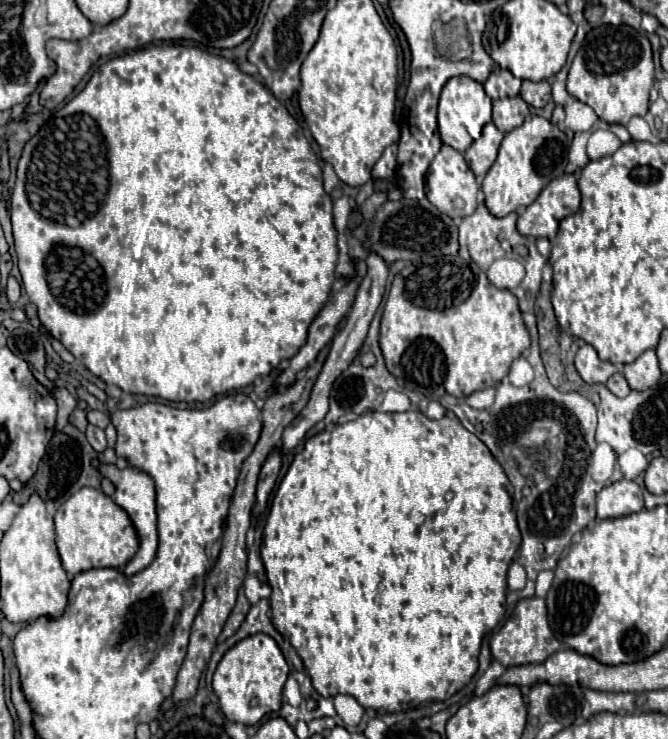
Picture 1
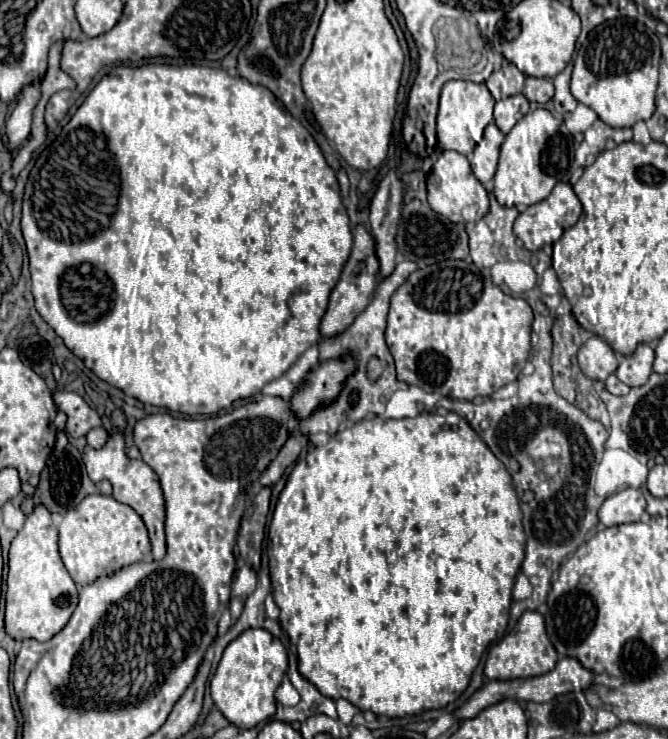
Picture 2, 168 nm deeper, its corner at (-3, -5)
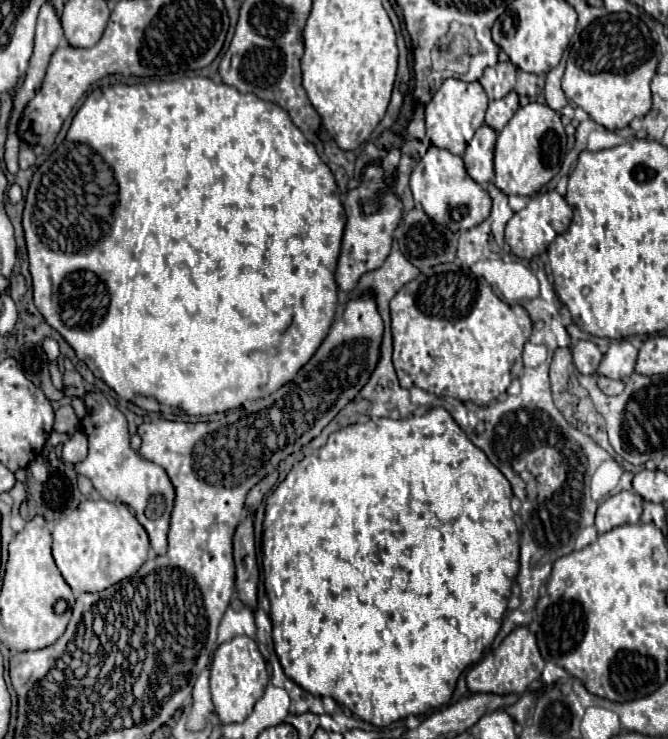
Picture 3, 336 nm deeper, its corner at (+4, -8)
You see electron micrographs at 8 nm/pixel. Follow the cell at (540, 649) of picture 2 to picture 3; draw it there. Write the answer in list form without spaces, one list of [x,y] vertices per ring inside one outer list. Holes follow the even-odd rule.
[[[517,627],[517,631],[511,631],[503,643],[487,653],[477,665],[473,665],[467,673],[467,687],[471,693],[493,693],[493,695],[521,695],[529,689],[533,681],[541,677],[541,671],[545,667],[545,661],[541,659],[541,653],[537,649],[535,635],[527,627]]]

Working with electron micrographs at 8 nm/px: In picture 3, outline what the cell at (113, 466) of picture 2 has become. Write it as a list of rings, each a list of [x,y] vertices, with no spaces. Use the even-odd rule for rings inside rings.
[[[97,391],[85,393],[83,403],[85,403],[87,415],[81,419],[81,431],[89,439],[89,455],[85,461],[75,465],[77,473],[89,477],[93,487],[99,491],[103,499],[127,503],[135,511],[137,521],[147,529],[153,551],[157,555],[165,555],[169,517],[171,517],[173,501],[175,501],[175,489],[167,471],[143,459],[137,451],[131,449],[125,415],[117,407],[113,407],[101,393]]]

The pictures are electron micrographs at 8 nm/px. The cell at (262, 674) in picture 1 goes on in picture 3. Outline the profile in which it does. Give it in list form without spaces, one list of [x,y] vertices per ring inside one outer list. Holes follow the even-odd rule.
[[[239,635],[227,643],[221,643],[211,663],[211,695],[219,719],[223,723],[243,723],[253,713],[255,703],[263,697],[267,681],[265,659],[251,637]]]

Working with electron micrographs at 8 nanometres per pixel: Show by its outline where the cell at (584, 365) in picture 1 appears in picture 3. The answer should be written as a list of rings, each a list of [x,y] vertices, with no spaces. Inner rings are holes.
[[[577,341],[573,345],[573,363],[579,369],[579,373],[583,373],[583,375],[597,373],[597,367],[601,363],[601,355],[603,353],[591,341]]]

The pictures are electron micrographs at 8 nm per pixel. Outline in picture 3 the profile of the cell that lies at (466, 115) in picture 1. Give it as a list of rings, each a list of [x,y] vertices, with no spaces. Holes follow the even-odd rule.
[[[447,79],[441,89],[433,95],[425,109],[425,123],[427,123],[427,137],[435,147],[447,149],[453,155],[463,155],[469,139],[473,137],[475,129],[483,125],[483,115],[487,111],[488,97],[483,87],[473,81],[465,83],[461,79]]]

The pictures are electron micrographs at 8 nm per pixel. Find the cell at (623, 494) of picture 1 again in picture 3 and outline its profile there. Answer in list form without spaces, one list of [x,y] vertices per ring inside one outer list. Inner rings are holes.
[[[621,491],[605,499],[595,515],[595,527],[599,533],[607,533],[613,527],[639,523],[643,511],[643,499],[633,491]]]

